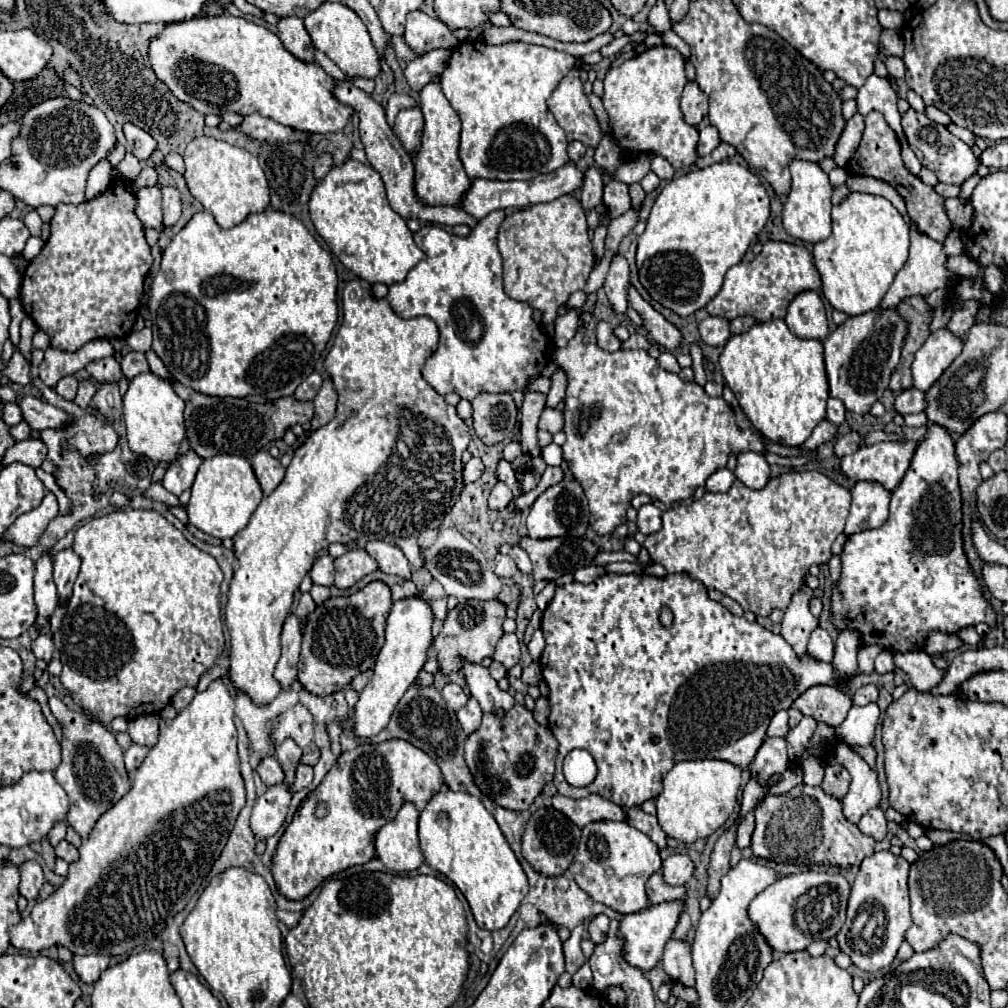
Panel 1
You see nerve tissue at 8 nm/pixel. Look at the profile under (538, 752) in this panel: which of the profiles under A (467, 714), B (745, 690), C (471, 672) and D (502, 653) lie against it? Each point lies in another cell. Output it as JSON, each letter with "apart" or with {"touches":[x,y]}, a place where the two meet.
{"A":{"touches":[478,727]},"B":{"touches":[556,751]},"C":{"touches":[499,709]},"D":"apart"}

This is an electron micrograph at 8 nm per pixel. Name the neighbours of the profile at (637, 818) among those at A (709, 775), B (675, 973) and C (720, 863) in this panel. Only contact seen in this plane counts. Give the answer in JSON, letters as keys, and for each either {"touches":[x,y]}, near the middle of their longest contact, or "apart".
{"A":{"touches":[661,827]},"B":"apart","C":"apart"}

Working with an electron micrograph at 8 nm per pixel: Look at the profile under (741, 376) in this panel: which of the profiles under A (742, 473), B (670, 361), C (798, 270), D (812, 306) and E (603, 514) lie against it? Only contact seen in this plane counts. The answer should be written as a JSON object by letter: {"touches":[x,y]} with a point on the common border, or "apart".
{"A":"apart","B":"apart","C":{"touches":[770,319]},"D":{"touches":[798,335]},"E":{"touches":[751,421]}}

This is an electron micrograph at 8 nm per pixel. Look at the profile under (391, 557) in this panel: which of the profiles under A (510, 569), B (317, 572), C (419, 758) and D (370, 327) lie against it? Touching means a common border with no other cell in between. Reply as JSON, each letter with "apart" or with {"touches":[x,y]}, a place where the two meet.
{"A":"apart","B":"apart","C":"apart","D":{"touches":[393,545]}}

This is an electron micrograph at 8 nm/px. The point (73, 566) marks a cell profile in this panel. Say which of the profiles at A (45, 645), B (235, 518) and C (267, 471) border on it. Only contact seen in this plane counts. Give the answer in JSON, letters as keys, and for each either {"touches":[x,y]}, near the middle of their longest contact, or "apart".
{"A":"apart","B":"apart","C":"apart"}

